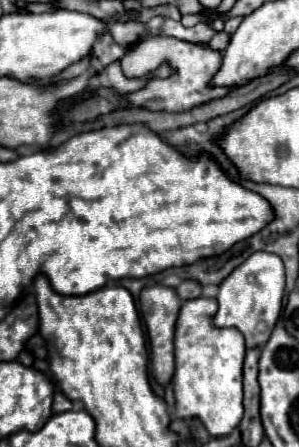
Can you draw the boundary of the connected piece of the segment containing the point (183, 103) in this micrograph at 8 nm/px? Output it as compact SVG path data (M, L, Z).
M156 35L156 37L144 37L138 43L134 43L118 61L122 65L122 71L126 77L148 77L152 71L156 71L162 63L168 63L174 73L166 79L152 77L146 81L146 85L134 93L122 95L122 99L128 103L130 109L134 107L144 107L148 111L168 111L168 113L184 113L190 111L202 103L208 103L212 99L222 99L236 87L216 87L212 85L212 77L220 69L222 63L222 53L212 51L208 43L192 43L192 41L182 41L176 37L166 37L166 35Z

